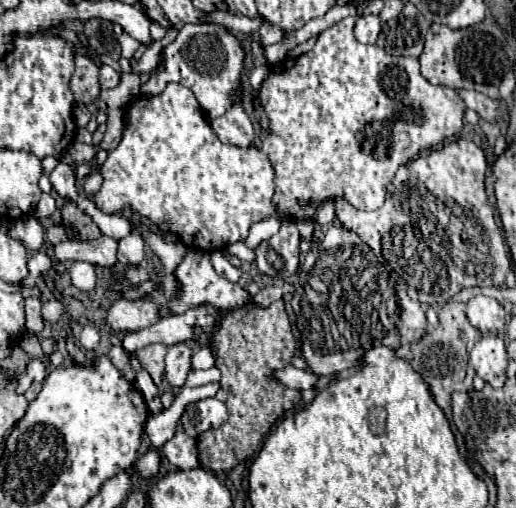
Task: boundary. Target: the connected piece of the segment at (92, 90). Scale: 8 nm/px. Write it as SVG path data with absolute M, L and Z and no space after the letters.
M77 55L69 87L77 103L91 105L99 97L99 65L85 55Z

